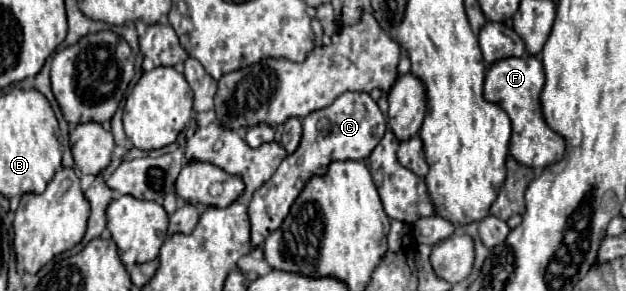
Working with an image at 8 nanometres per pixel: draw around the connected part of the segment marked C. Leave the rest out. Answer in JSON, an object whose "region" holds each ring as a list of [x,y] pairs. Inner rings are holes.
{"region":[[[347,91],[339,95],[329,107],[319,109],[303,117],[303,137],[295,153],[287,155],[273,177],[253,193],[251,199],[251,245],[257,247],[265,241],[265,237],[275,231],[289,213],[289,207],[305,187],[311,175],[323,175],[331,161],[345,161],[345,159],[367,159],[375,145],[383,139],[387,131],[387,121],[371,99],[369,93],[363,91]]]}

